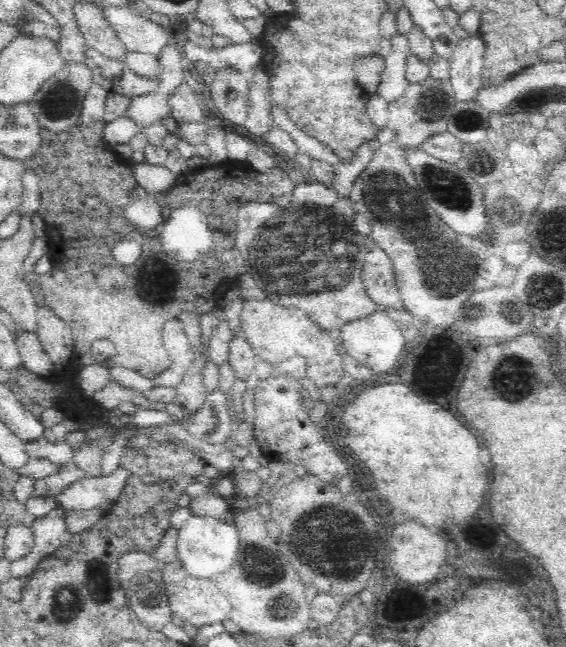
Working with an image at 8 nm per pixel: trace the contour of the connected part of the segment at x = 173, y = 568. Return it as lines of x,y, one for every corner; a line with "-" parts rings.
178,560
162,564
160,574
163,583
165,584
169,597
169,608
171,613
178,616
182,620
188,620
194,626
206,626
206,624
214,624
214,622
224,622
230,616
230,602
224,596
224,593
218,588
215,580
210,578
192,578
186,574
186,570
182,563

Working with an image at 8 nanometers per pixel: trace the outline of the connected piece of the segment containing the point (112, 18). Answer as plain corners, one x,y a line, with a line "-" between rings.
100,6
103,19
111,26
124,43
128,51
145,52
159,56
166,44
166,34
154,20
148,20
149,14
134,7

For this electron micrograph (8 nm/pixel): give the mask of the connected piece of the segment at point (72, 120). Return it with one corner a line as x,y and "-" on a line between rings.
84,61
66,64
50,76
29,100
37,122
54,133
68,131
72,126
80,124
83,100
93,83
92,69

